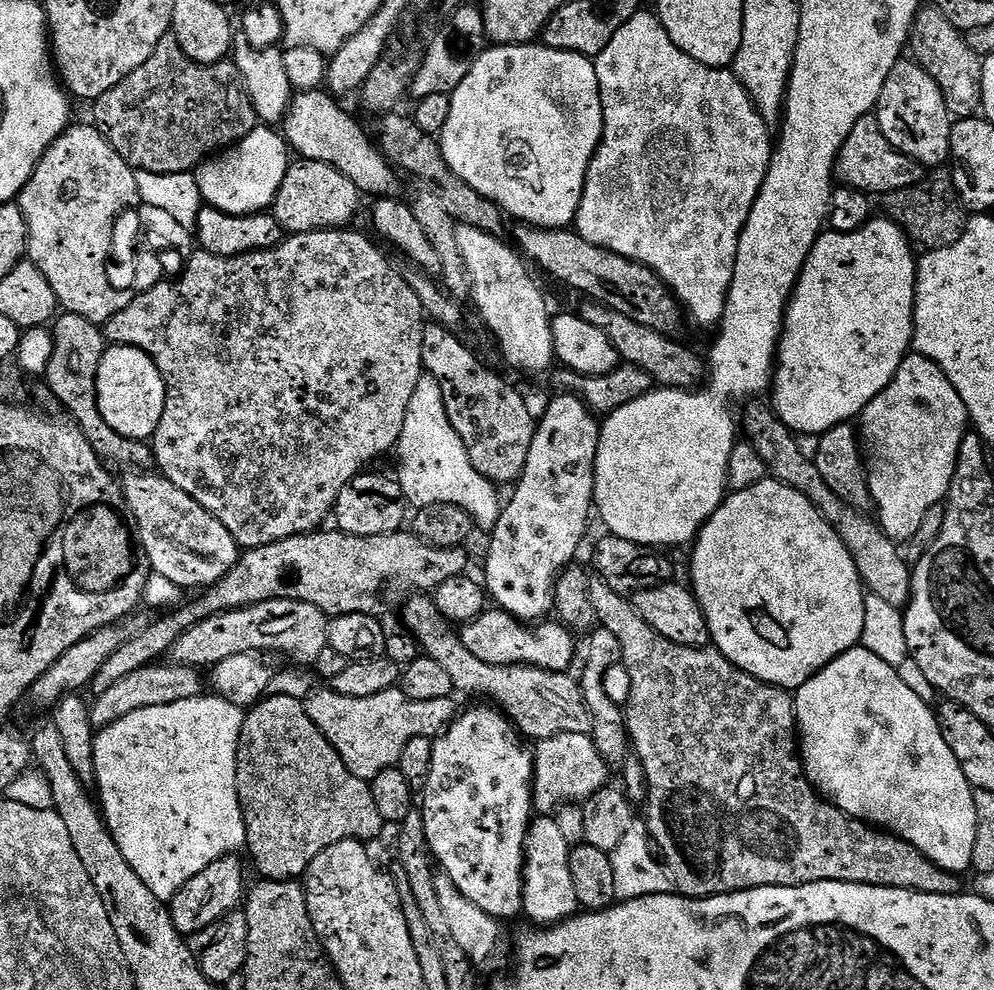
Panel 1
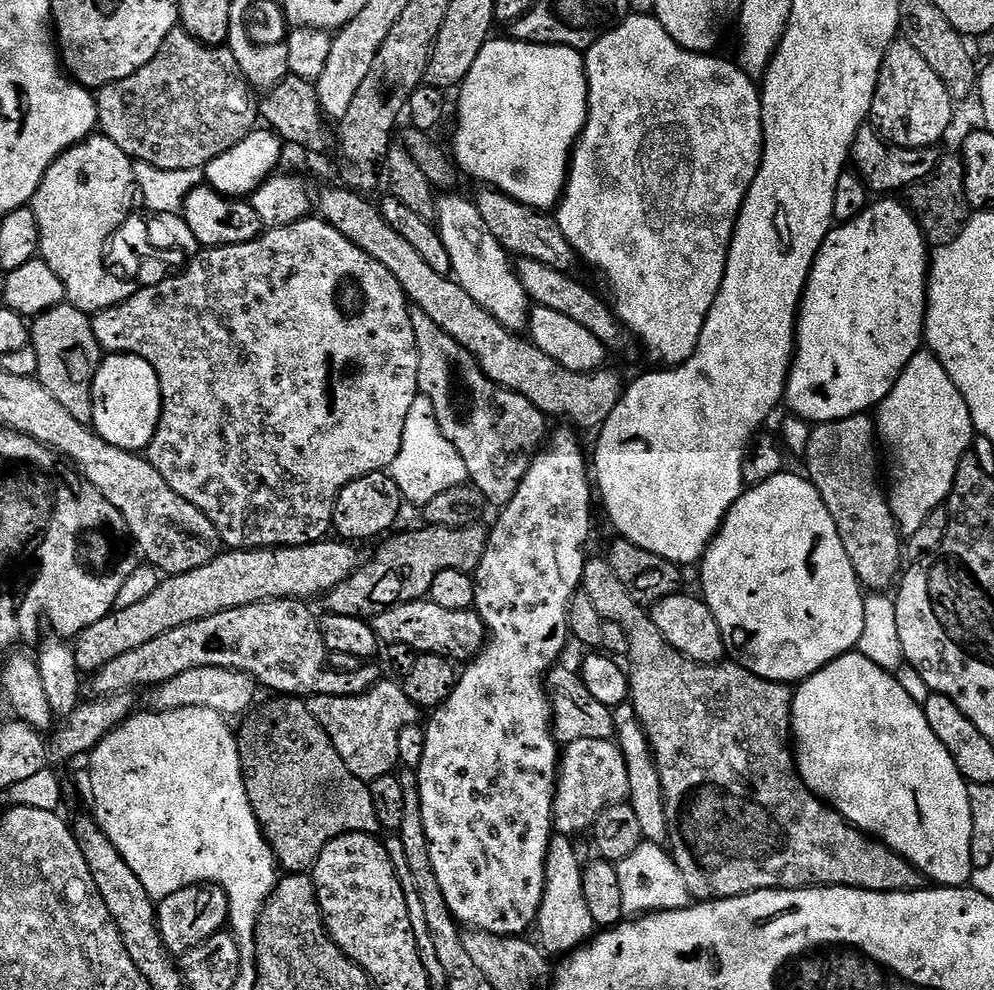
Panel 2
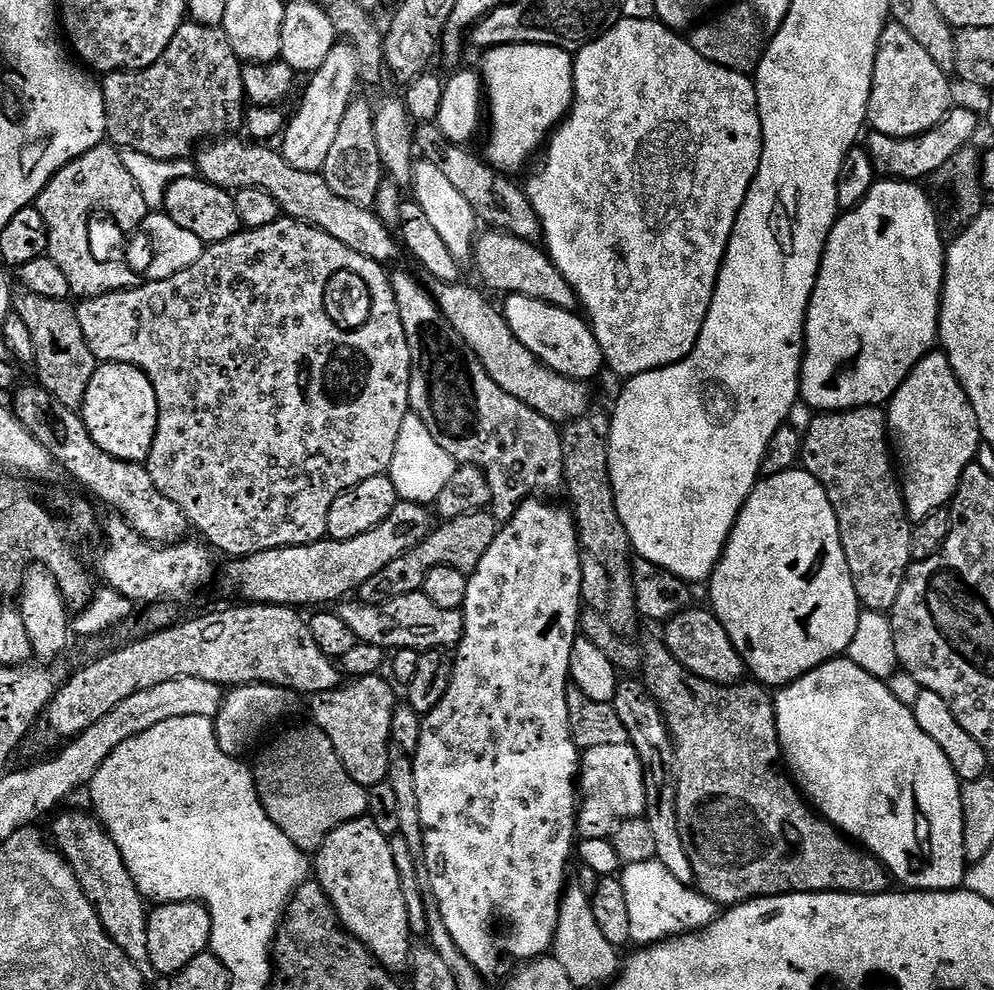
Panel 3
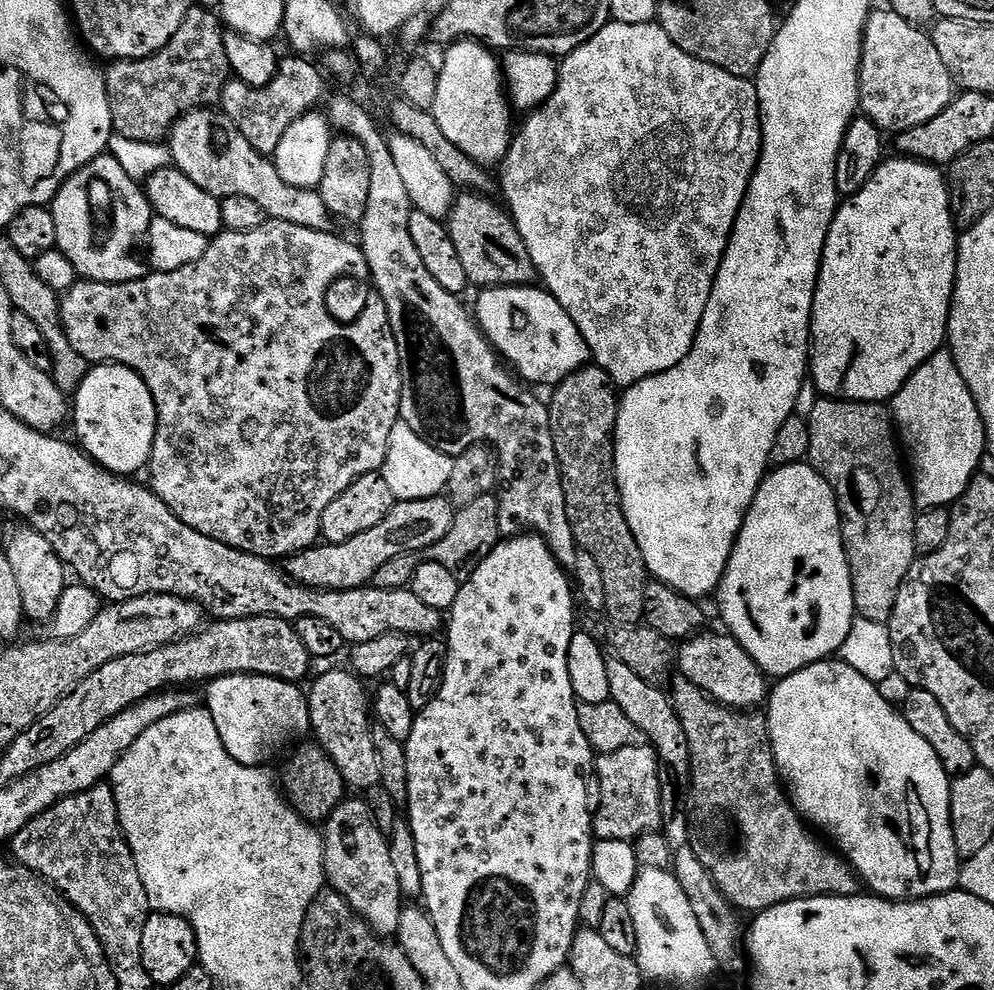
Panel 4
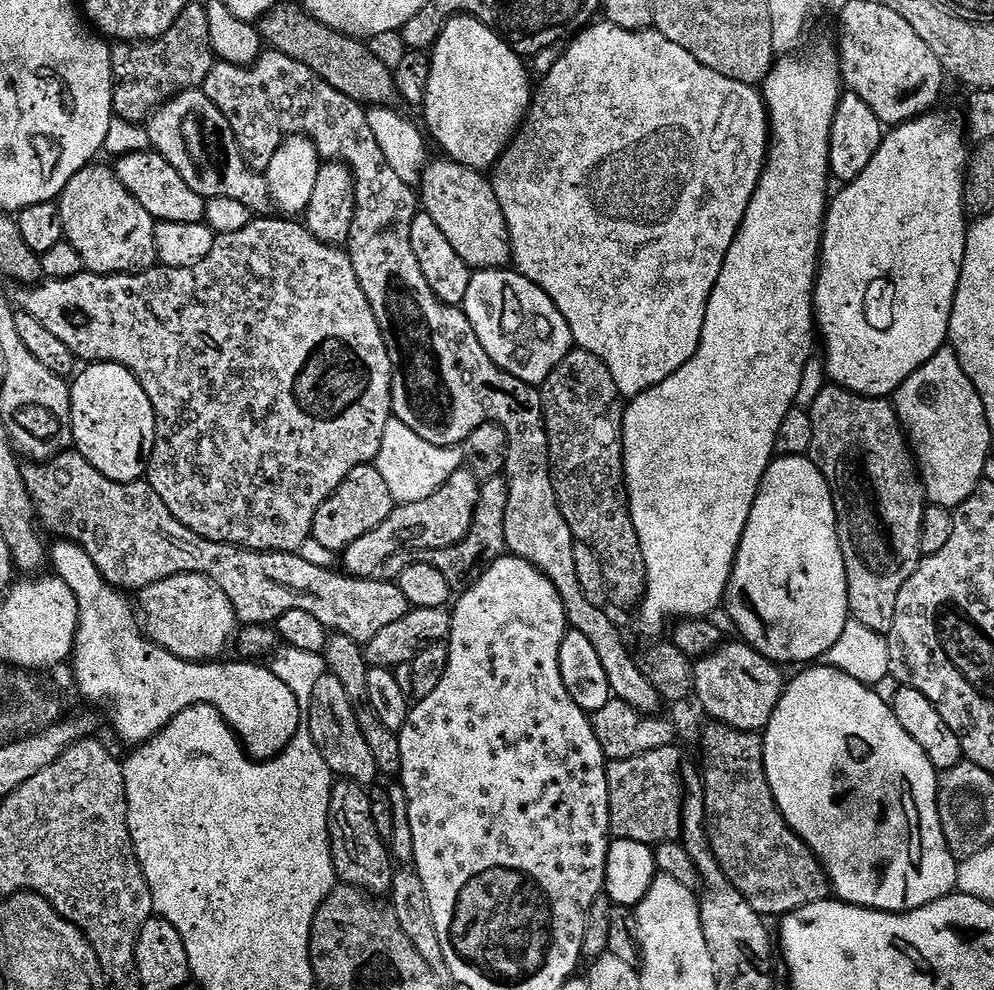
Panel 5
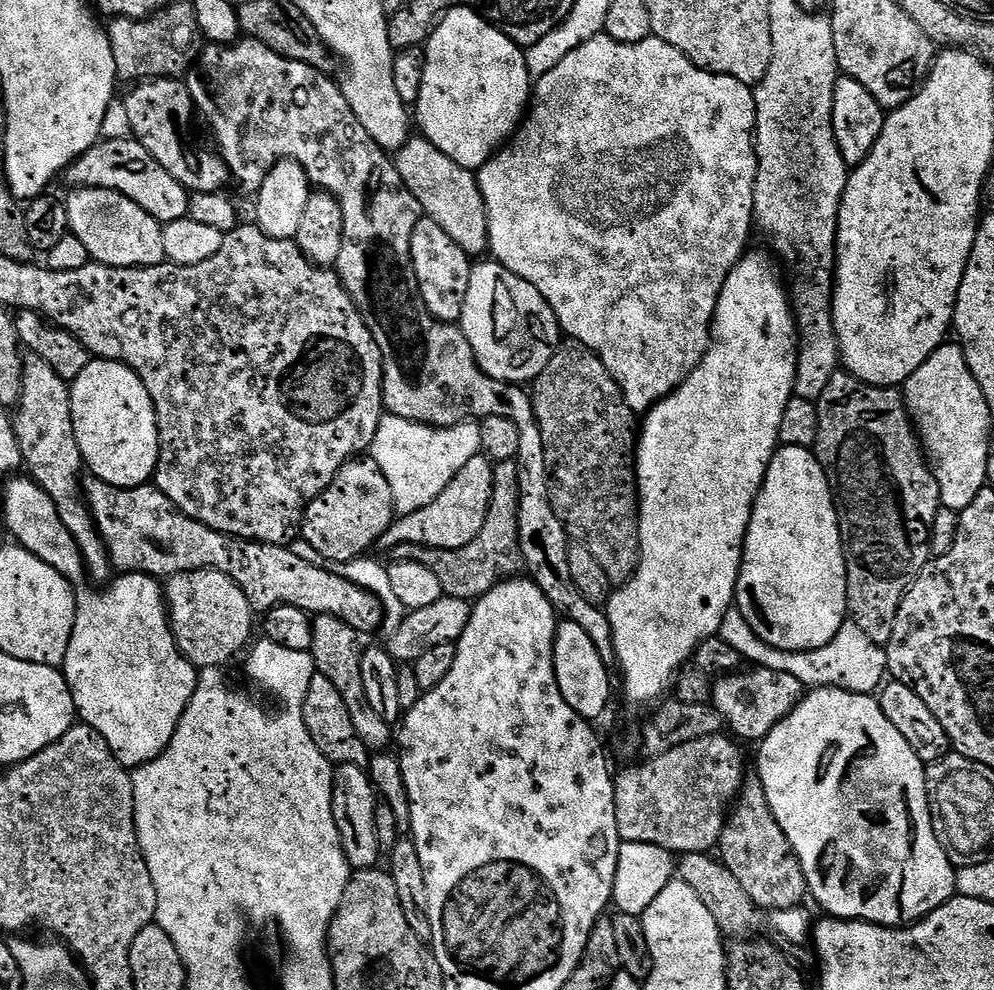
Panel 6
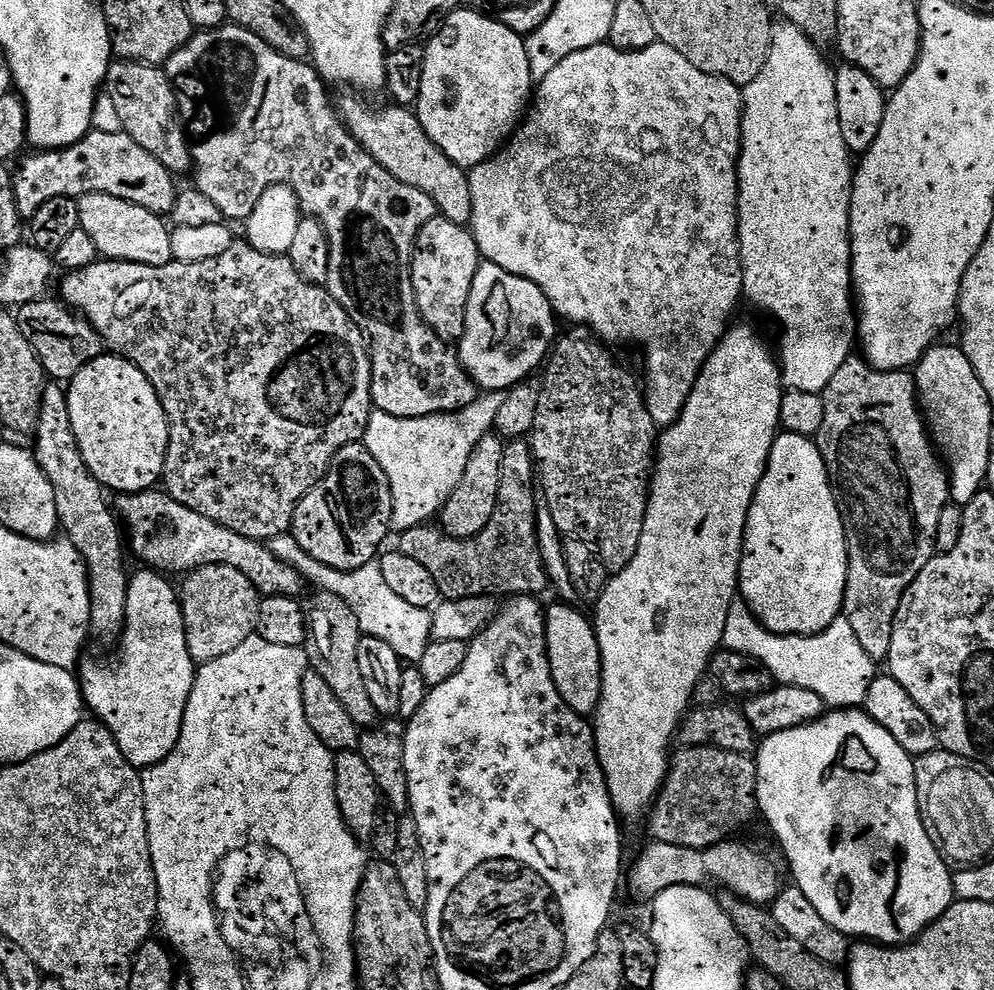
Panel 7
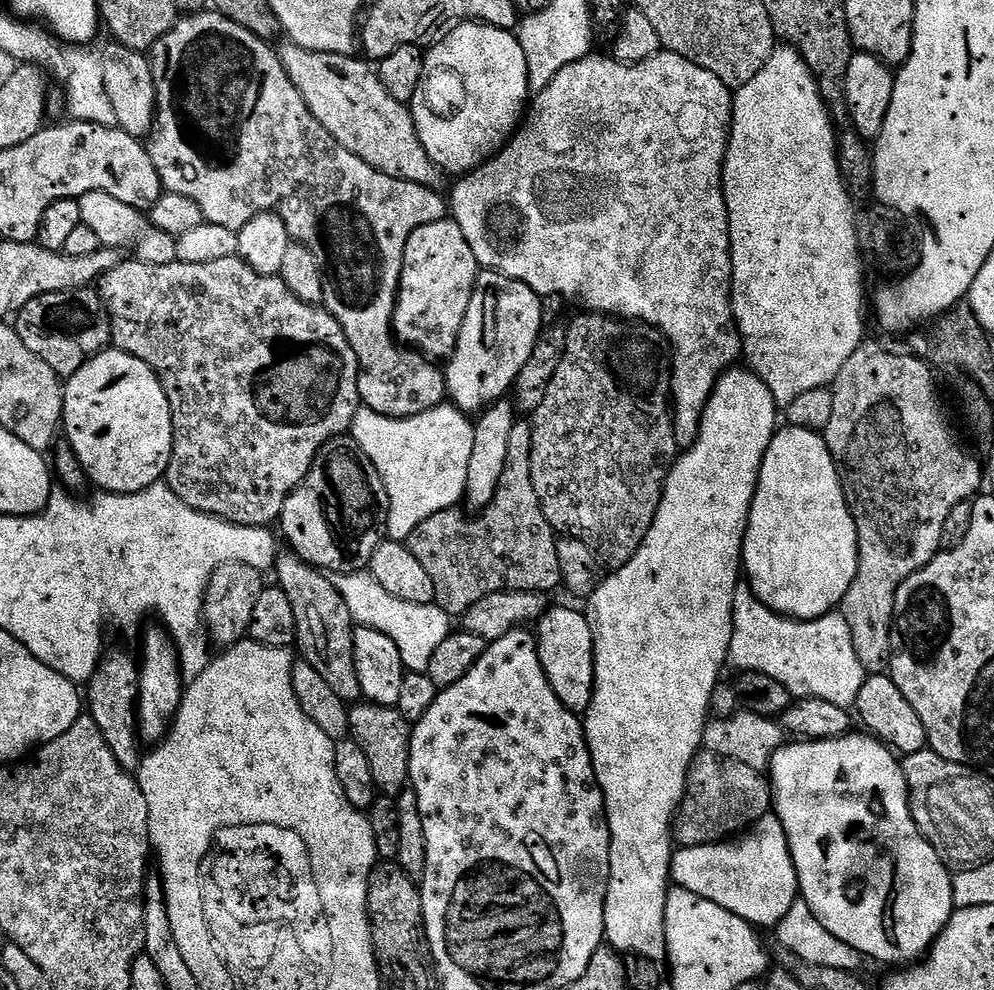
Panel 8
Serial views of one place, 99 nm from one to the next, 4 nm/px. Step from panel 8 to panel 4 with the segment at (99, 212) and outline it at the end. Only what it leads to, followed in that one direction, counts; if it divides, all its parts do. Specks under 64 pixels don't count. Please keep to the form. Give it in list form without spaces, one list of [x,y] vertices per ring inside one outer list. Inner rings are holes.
[[[107,154],[96,156],[89,164],[72,173],[57,190],[50,207],[58,233],[56,246],[62,254],[66,254],[66,258],[70,258],[77,277],[94,282],[121,284],[140,280],[146,275],[145,261],[142,256],[140,261],[136,247],[145,243],[154,213],[145,189],[137,180],[130,178],[126,170],[122,170],[118,158]],[[92,184],[104,184],[105,190],[112,195],[112,233],[105,238],[104,244],[96,237],[96,216],[92,213]]]

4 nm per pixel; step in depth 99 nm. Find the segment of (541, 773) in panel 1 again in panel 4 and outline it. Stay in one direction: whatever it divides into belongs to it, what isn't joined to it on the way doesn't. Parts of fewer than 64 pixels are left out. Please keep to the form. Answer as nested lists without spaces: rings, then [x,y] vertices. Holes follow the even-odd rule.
[[[647,743],[639,744],[638,746],[626,746],[626,750],[614,750],[614,754],[606,754],[600,756],[595,761],[594,773],[600,779],[600,800],[598,796],[598,807],[594,812],[594,819],[592,821],[592,831],[595,839],[606,840],[606,839],[620,839],[635,842],[639,840],[640,836],[644,832],[659,832],[662,828],[662,794],[660,793],[660,763],[656,757],[656,752]]]

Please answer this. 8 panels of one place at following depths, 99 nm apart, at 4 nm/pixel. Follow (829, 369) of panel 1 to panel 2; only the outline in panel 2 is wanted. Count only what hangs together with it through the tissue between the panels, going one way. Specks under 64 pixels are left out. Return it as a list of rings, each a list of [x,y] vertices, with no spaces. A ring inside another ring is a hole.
[[[880,198],[869,203],[868,208],[858,218],[845,220],[839,226],[833,227],[828,237],[816,255],[816,261],[808,275],[808,285],[804,287],[804,296],[800,300],[800,310],[796,321],[796,351],[792,357],[792,369],[788,372],[788,387],[786,389],[786,404],[791,411],[813,425],[834,422],[842,418],[850,418],[875,409],[890,394],[894,382],[906,370],[910,358],[921,351],[924,339],[924,315],[928,312],[928,270],[930,267],[930,245],[925,240],[915,216],[907,203],[896,198]]]

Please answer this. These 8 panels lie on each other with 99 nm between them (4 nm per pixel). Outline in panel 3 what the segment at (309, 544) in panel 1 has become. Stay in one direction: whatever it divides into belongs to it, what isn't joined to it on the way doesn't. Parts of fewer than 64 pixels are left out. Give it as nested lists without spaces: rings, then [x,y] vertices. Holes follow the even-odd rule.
[[[488,510],[445,520],[439,526],[433,527],[428,537],[418,546],[414,546],[414,550],[402,554],[402,558],[394,558],[390,566],[378,570],[378,574],[374,574],[374,578],[370,578],[370,582],[360,588],[359,599],[365,604],[379,604],[382,600],[393,600],[421,591],[426,574],[430,574],[434,566],[454,566],[454,570],[470,574],[478,566],[478,562],[482,562],[482,554],[490,550],[490,542],[494,542],[497,531],[498,521]]]

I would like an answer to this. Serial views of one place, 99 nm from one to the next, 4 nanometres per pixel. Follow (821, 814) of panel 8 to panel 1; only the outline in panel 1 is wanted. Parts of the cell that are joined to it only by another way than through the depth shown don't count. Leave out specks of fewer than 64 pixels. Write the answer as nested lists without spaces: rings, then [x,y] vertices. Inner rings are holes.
[[[862,646],[843,652],[836,660],[831,660],[817,676],[811,676],[802,687],[795,689],[794,699],[796,702],[796,726],[798,729],[798,743],[800,746],[800,758],[804,761],[804,772],[812,787],[828,801],[842,809],[846,815],[854,820],[863,820],[865,824],[871,824],[881,830],[887,830],[897,836],[901,836],[910,846],[914,846],[930,862],[942,866],[942,870],[957,874],[967,873],[972,867],[974,858],[974,838],[978,834],[978,814],[974,810],[974,789],[966,774],[962,774],[962,766],[958,758],[954,758],[954,750],[946,746],[946,738],[942,738],[942,730],[937,713],[933,705],[918,698],[902,678],[897,669],[891,668],[882,658],[870,654]]]

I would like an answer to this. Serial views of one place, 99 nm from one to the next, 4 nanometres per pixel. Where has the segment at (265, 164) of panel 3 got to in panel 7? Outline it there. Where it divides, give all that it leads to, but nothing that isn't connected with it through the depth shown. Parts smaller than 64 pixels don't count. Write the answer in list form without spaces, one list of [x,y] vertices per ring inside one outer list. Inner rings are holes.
[[[116,60],[108,68],[106,95],[114,98],[114,106],[118,110],[118,115],[122,117],[124,133],[134,138],[134,142],[138,142],[142,150],[150,150],[150,154],[154,154],[154,158],[158,158],[158,162],[162,162],[162,166],[166,166],[173,174],[193,171],[190,136],[184,127],[183,120],[180,119],[177,94],[172,89],[170,78],[163,67],[139,64],[133,60]]]

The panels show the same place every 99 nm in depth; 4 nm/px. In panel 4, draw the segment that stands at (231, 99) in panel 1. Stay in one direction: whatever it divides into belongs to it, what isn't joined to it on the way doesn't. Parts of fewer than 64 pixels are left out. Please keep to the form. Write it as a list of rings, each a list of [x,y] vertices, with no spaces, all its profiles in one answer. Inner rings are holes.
[[[194,6],[187,14],[182,22],[182,26],[178,26],[178,34],[174,34],[174,38],[170,38],[170,42],[166,42],[166,46],[162,46],[162,50],[158,50],[152,56],[147,56],[141,60],[117,60],[109,63],[106,68],[104,81],[108,87],[108,101],[110,102],[110,114],[112,115],[113,133],[122,138],[131,138],[134,142],[154,142],[161,143],[171,133],[173,124],[180,119],[186,112],[193,110],[204,110],[209,106],[215,105],[220,99],[220,92],[230,79],[230,69],[228,59],[226,58],[226,46],[224,45],[225,29],[222,27],[222,20],[219,15],[211,8],[202,8]]]

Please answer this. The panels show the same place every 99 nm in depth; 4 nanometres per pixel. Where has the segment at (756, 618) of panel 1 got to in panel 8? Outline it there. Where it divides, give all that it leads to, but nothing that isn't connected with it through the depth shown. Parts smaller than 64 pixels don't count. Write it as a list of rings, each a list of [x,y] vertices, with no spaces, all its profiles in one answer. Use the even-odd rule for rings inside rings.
[[[784,426],[766,450],[748,529],[742,572],[756,599],[779,616],[817,620],[839,609],[858,570],[858,534],[823,435]]]

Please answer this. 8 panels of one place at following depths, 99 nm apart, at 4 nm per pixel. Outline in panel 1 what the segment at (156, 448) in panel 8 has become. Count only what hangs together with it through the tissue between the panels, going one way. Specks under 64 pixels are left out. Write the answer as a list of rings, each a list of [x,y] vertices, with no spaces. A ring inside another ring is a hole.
[[[125,344],[105,347],[104,357],[98,366],[98,410],[110,430],[122,434],[128,440],[151,441],[158,430],[158,422],[164,413],[168,388],[164,384],[158,366],[142,350]]]

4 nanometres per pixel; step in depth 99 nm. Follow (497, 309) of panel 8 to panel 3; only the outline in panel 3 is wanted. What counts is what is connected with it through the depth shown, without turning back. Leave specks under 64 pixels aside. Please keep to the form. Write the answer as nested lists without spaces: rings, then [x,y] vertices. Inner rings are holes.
[[[509,295],[502,311],[514,338],[530,350],[550,370],[562,374],[571,380],[592,382],[601,371],[605,371],[604,355],[598,346],[598,338],[594,338],[592,328],[587,319],[575,311],[550,306],[546,302],[538,302],[529,296]],[[577,314],[577,316],[575,316]]]

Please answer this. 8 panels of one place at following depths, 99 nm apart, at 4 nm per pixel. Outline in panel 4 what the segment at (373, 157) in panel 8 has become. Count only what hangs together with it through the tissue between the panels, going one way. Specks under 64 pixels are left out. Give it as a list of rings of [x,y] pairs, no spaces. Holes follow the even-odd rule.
[[[461,191],[453,199],[452,211],[446,217],[446,227],[466,269],[468,283],[475,287],[477,284],[480,290],[531,285],[537,275],[526,242],[522,242],[522,234],[518,234],[511,215],[499,203],[488,199],[492,198],[479,192]]]

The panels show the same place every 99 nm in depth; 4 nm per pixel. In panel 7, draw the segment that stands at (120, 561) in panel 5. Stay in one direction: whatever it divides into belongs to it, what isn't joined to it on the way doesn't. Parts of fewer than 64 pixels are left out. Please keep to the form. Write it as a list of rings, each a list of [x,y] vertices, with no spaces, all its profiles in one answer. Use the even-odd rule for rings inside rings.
[[[163,490],[117,495],[114,511],[126,533],[126,544],[131,555],[133,552],[144,563],[141,565],[149,569],[193,570],[207,564],[229,564],[253,583],[261,597],[299,597],[300,591],[306,588],[303,574],[294,566],[279,560],[272,553],[271,547],[259,540],[247,540],[242,534],[234,534],[234,530],[226,530],[226,526],[216,524],[210,518],[182,506],[182,502]]]

